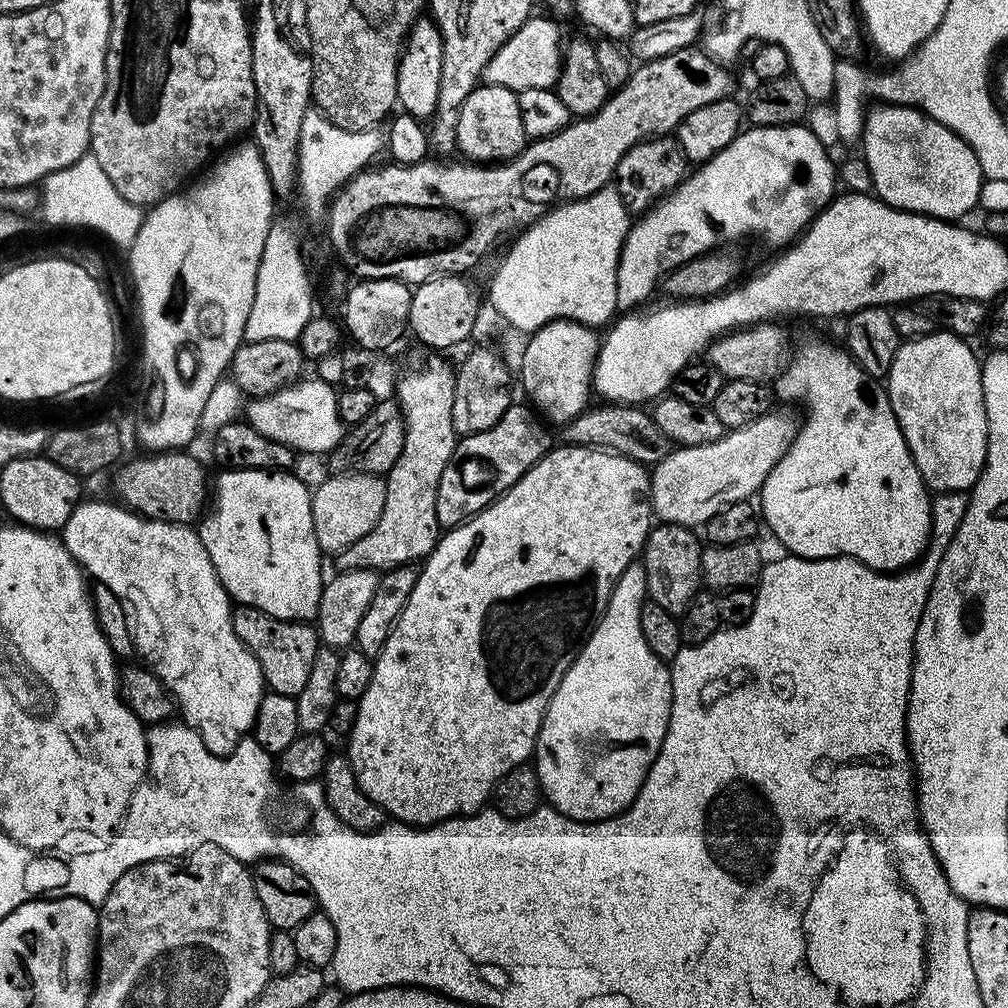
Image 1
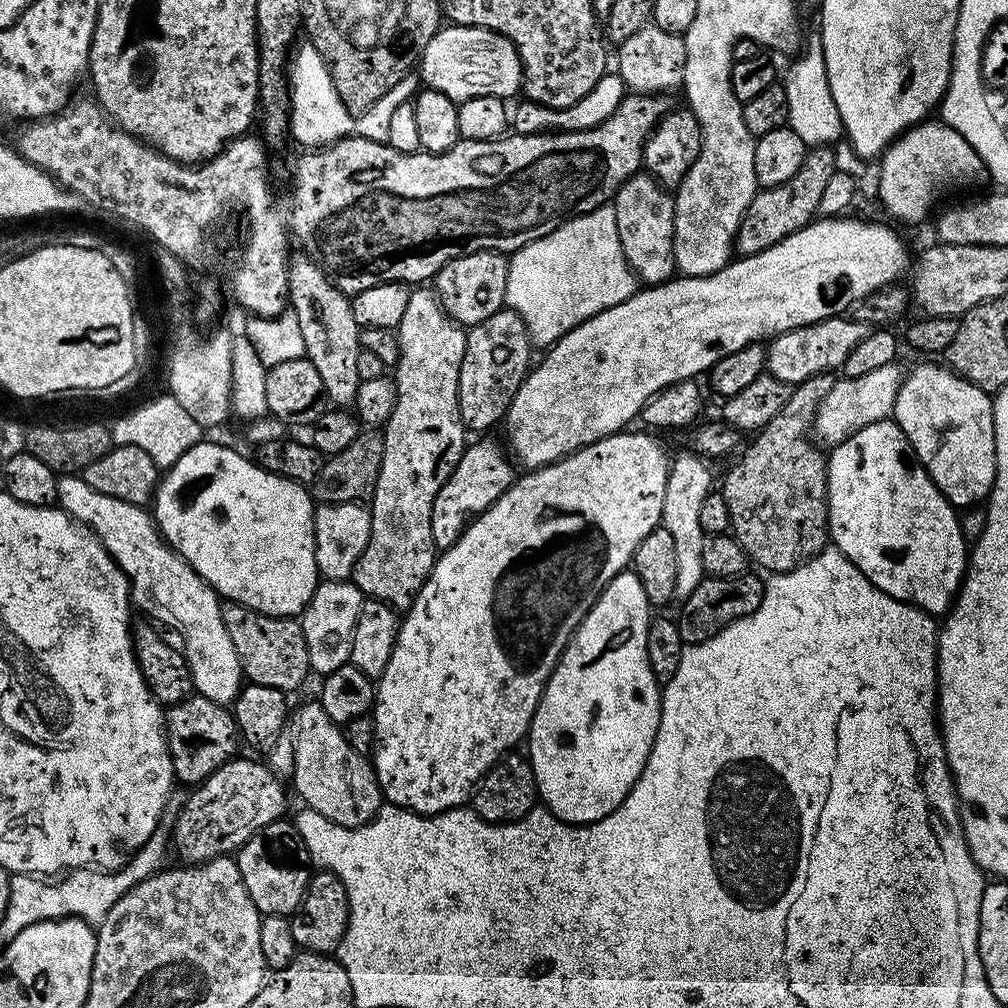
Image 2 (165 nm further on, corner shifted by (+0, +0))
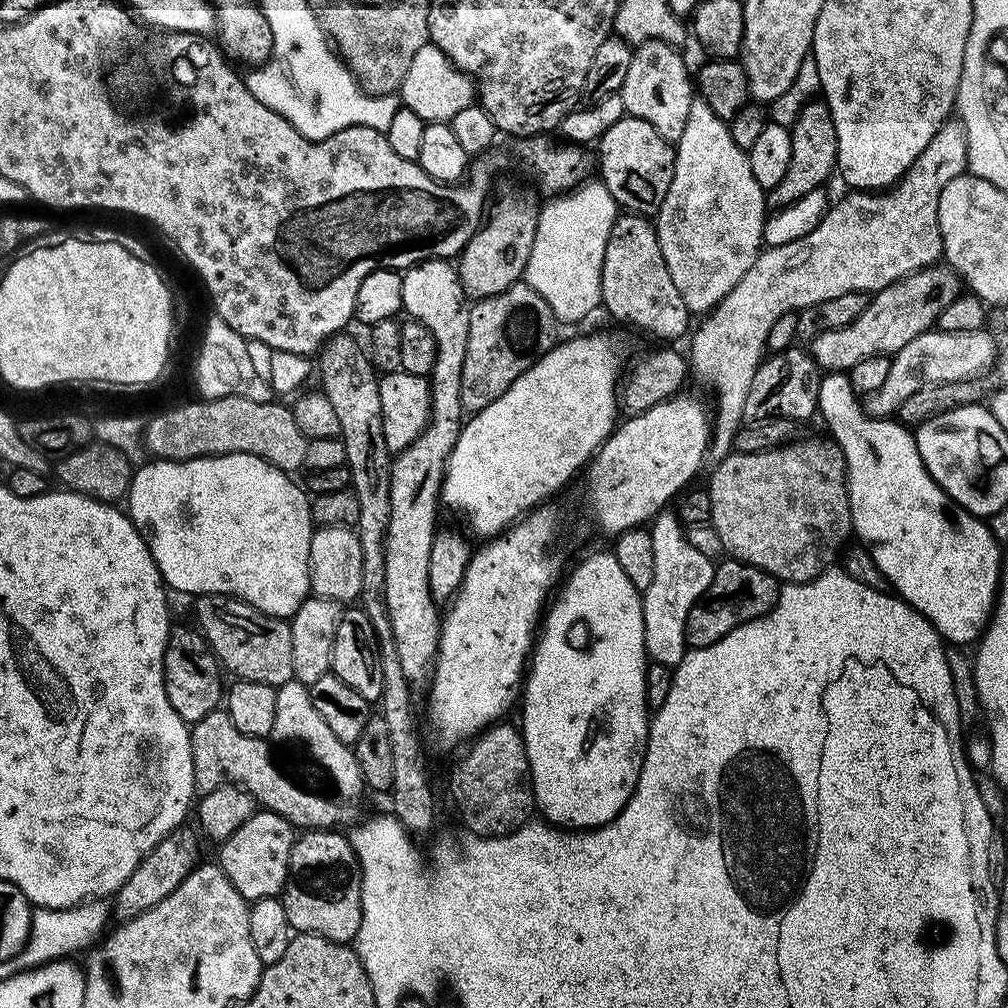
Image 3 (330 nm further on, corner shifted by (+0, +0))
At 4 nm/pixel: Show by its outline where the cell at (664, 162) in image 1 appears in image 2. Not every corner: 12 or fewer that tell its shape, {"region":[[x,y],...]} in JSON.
{"region":[[637,174],[611,206],[637,281],[673,279],[673,193]]}

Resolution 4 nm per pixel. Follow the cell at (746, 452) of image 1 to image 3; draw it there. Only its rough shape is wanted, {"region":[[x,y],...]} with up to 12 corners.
{"region":[[929,330],[892,356],[863,401],[899,413],[931,384],[980,378],[996,362],[991,331]]}

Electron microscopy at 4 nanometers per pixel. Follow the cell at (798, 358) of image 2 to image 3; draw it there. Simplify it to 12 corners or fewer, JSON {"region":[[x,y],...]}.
{"region":[[952,268],[875,293],[850,326],[810,341],[825,373],[892,356],[961,295]]}

